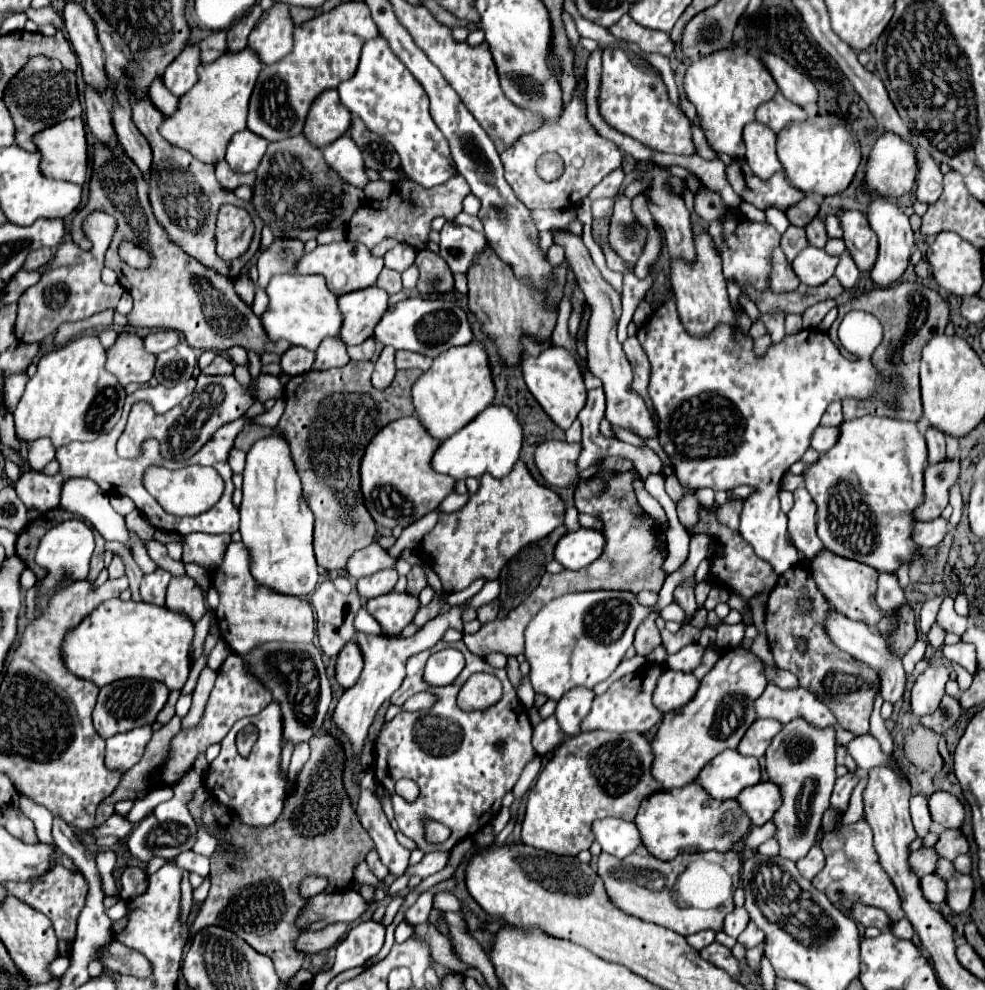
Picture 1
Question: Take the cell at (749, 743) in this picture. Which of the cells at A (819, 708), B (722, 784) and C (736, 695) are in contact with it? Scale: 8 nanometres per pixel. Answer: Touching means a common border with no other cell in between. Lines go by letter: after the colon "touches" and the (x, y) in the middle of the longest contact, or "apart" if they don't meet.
A: touches (771, 718)
B: touches (746, 756)
C: touches (745, 733)

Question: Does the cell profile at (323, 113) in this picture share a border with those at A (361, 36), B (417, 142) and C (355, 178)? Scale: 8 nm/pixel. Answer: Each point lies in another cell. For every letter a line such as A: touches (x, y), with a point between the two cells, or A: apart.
A: touches (311, 105)
B: touches (343, 103)
C: touches (335, 139)

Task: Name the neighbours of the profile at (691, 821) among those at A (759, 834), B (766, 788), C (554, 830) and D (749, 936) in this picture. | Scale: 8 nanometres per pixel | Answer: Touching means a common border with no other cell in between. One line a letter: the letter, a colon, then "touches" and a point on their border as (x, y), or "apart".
A: touches (748, 834)
B: touches (745, 812)
C: touches (643, 800)
D: apart

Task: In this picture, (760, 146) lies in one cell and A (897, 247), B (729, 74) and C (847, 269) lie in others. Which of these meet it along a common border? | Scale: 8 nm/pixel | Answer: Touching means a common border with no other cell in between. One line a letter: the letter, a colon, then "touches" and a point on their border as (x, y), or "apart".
A: apart
B: touches (743, 139)
C: apart

